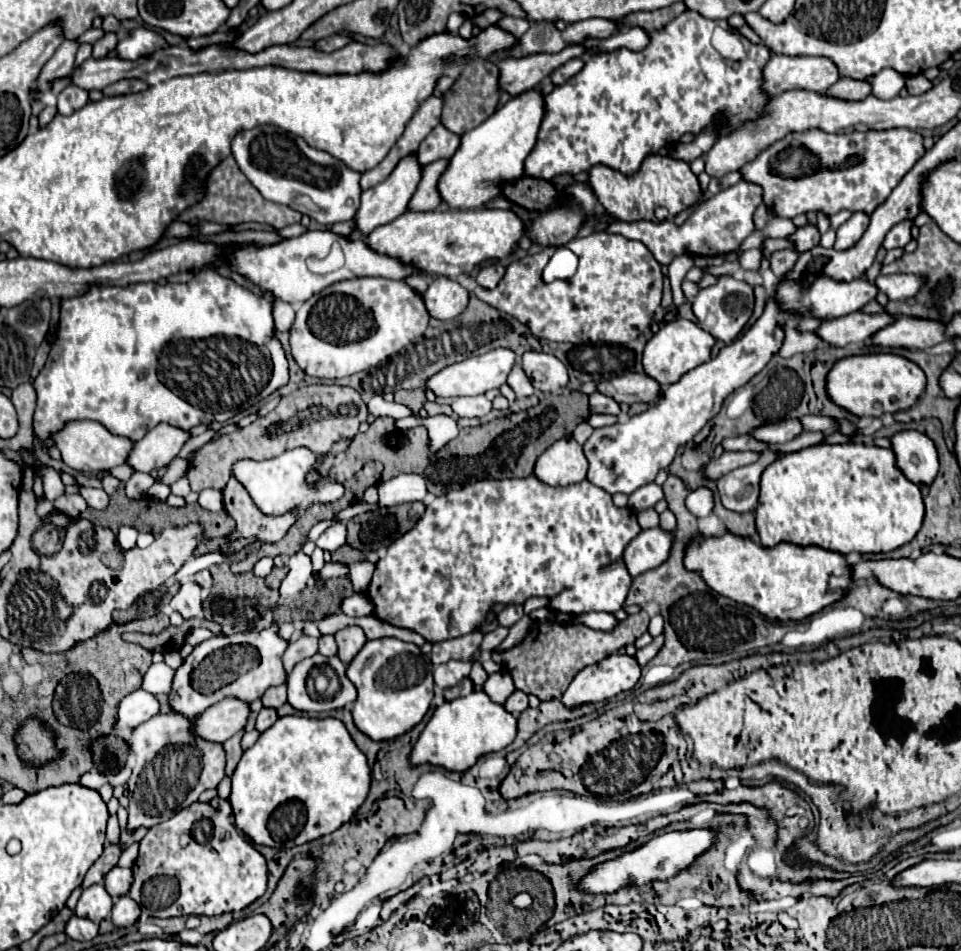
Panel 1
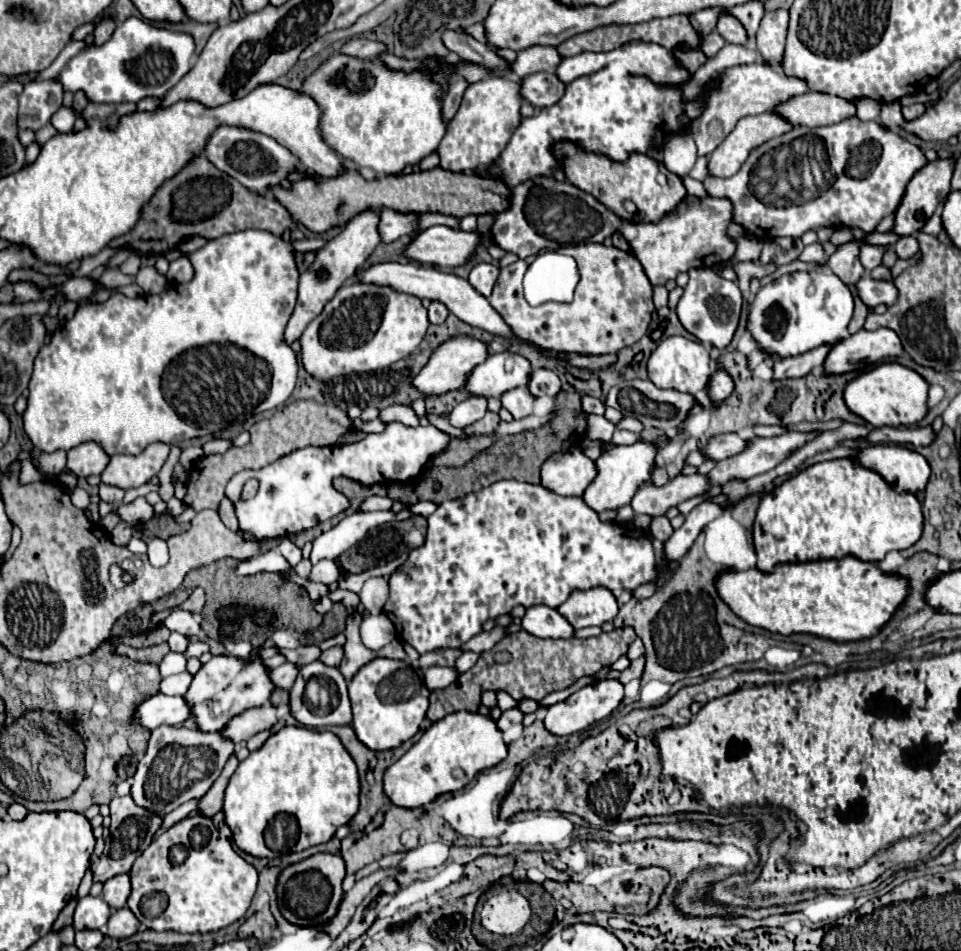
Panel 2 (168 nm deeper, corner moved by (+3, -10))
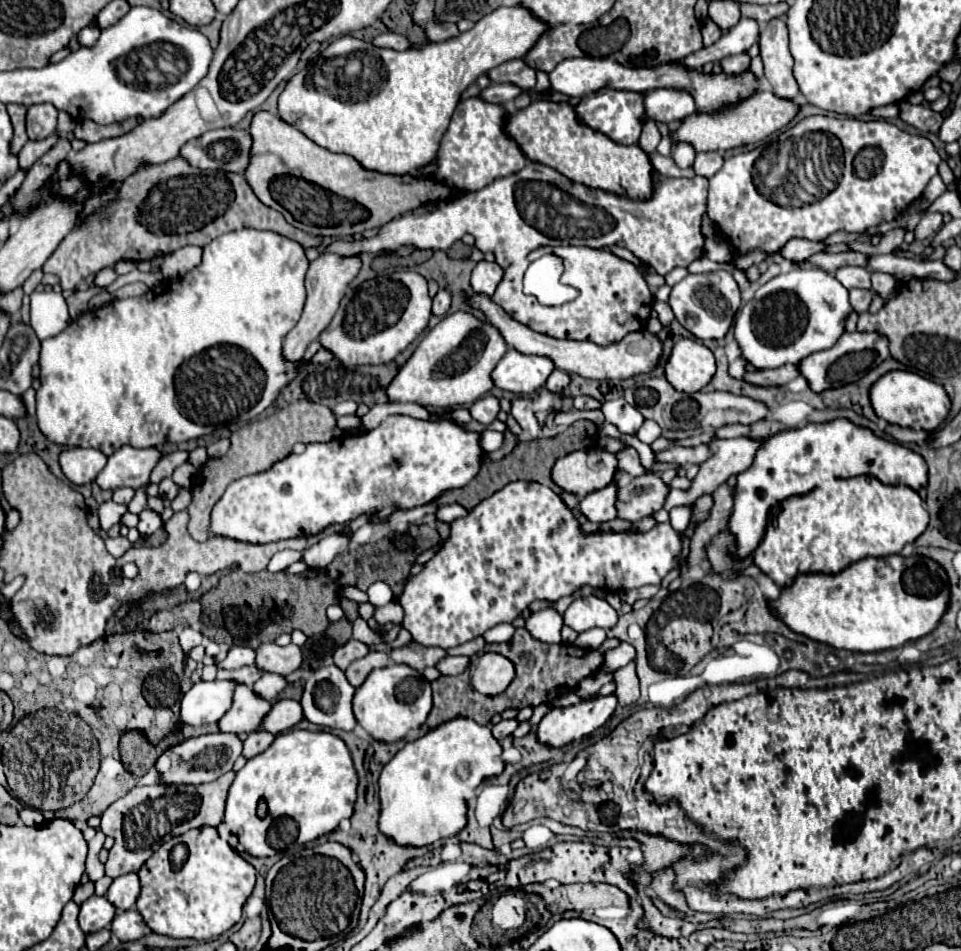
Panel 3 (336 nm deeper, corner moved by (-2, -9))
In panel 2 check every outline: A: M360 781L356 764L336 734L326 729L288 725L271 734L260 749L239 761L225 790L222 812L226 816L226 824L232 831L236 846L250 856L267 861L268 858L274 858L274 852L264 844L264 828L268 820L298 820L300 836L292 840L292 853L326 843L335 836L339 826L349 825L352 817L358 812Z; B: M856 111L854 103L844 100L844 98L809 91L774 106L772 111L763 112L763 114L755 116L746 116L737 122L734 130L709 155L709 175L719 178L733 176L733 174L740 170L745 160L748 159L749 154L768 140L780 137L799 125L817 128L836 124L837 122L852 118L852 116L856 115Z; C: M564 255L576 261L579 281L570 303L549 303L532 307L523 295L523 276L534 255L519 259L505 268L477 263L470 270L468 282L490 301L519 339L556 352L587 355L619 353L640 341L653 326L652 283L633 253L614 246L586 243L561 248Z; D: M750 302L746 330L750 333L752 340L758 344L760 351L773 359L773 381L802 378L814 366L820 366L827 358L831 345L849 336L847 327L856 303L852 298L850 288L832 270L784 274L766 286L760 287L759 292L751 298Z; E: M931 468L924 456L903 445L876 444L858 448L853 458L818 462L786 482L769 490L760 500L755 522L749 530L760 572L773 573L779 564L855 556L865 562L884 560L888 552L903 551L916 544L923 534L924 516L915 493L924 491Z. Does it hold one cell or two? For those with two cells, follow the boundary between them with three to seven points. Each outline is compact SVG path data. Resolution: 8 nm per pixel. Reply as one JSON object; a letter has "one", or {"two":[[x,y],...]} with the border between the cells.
{"A":"one","B":{"two":[[770,111],[778,113],[793,127]]},"C":{"two":[[500,269],[494,284],[488,298]]},"D":{"two":[[830,345],[826,343],[798,355],[773,359]]},"E":{"two":[[851,458],[863,467],[873,469],[889,483],[914,494]]}}

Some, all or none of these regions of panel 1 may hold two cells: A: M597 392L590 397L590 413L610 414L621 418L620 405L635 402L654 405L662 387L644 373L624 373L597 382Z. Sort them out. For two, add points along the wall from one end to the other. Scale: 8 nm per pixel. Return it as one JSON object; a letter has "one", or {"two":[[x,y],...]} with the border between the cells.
{"A":{"two":[[597,391],[610,396],[619,405]]}}

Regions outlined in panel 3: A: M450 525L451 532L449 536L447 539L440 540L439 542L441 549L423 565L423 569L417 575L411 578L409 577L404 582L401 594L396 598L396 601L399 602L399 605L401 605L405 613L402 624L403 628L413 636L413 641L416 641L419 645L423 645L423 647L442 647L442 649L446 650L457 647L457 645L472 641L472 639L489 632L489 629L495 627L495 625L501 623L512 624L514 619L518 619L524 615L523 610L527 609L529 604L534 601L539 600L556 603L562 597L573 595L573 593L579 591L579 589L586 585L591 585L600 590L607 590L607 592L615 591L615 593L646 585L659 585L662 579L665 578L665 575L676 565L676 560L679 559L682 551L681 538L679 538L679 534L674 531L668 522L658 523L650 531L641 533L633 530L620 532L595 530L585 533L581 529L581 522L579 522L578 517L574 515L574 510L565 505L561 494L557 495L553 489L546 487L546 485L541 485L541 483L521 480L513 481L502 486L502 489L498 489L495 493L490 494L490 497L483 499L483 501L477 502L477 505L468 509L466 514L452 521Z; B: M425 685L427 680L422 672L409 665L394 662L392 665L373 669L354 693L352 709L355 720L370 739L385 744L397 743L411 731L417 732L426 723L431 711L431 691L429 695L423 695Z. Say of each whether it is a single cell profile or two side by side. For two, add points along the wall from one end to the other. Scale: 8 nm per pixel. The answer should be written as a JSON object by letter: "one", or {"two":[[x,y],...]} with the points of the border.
{"A":"one","B":"one"}

